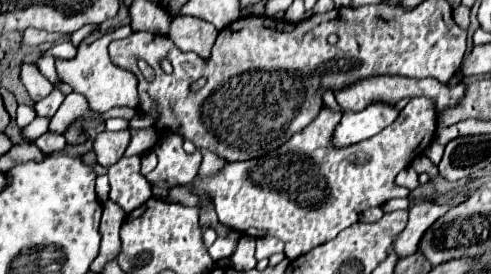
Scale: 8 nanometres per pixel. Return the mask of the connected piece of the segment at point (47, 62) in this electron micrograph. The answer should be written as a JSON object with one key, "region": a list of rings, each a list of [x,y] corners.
{"region":[[[40,56],[34,64],[36,64],[36,68],[42,72],[42,76],[46,76],[46,78],[48,78],[54,86],[62,82],[62,80],[58,78],[58,74],[56,74],[56,68],[54,68],[54,58],[52,58],[52,56]]]}

